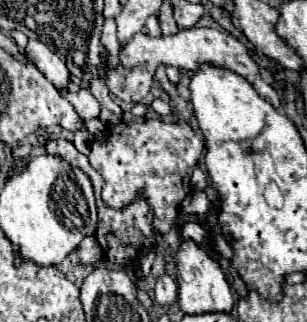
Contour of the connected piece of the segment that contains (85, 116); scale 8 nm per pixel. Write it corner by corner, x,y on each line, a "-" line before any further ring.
85,87
79,93
65,93
65,99
75,107
75,111
79,113
81,121
89,121
89,119
99,115
99,103
97,103
97,99

